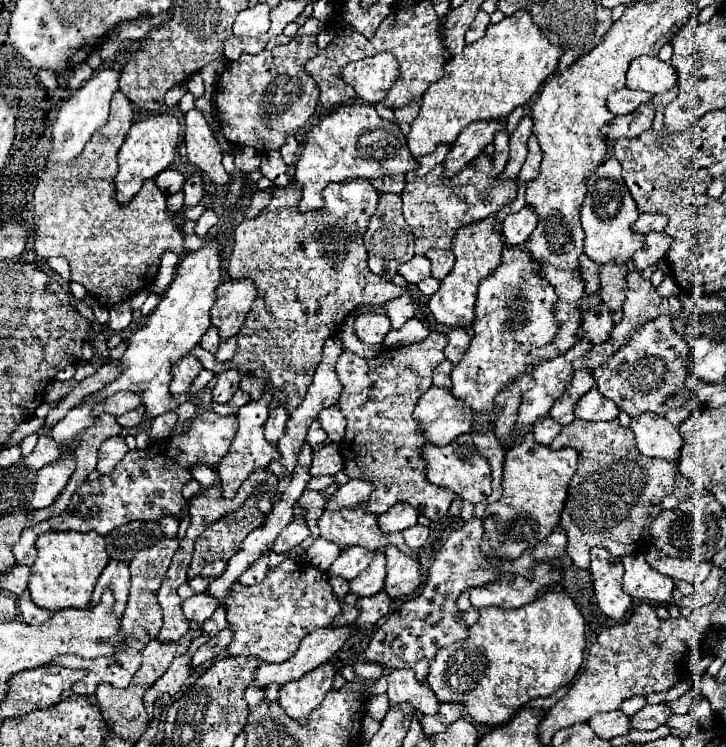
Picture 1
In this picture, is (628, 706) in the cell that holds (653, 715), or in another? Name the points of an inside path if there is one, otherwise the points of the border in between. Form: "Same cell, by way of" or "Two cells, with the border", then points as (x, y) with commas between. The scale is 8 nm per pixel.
Two cells, with the border (630, 717), (632, 717), (636, 712), (638, 712), (638, 710), (641, 710), (647, 704)

